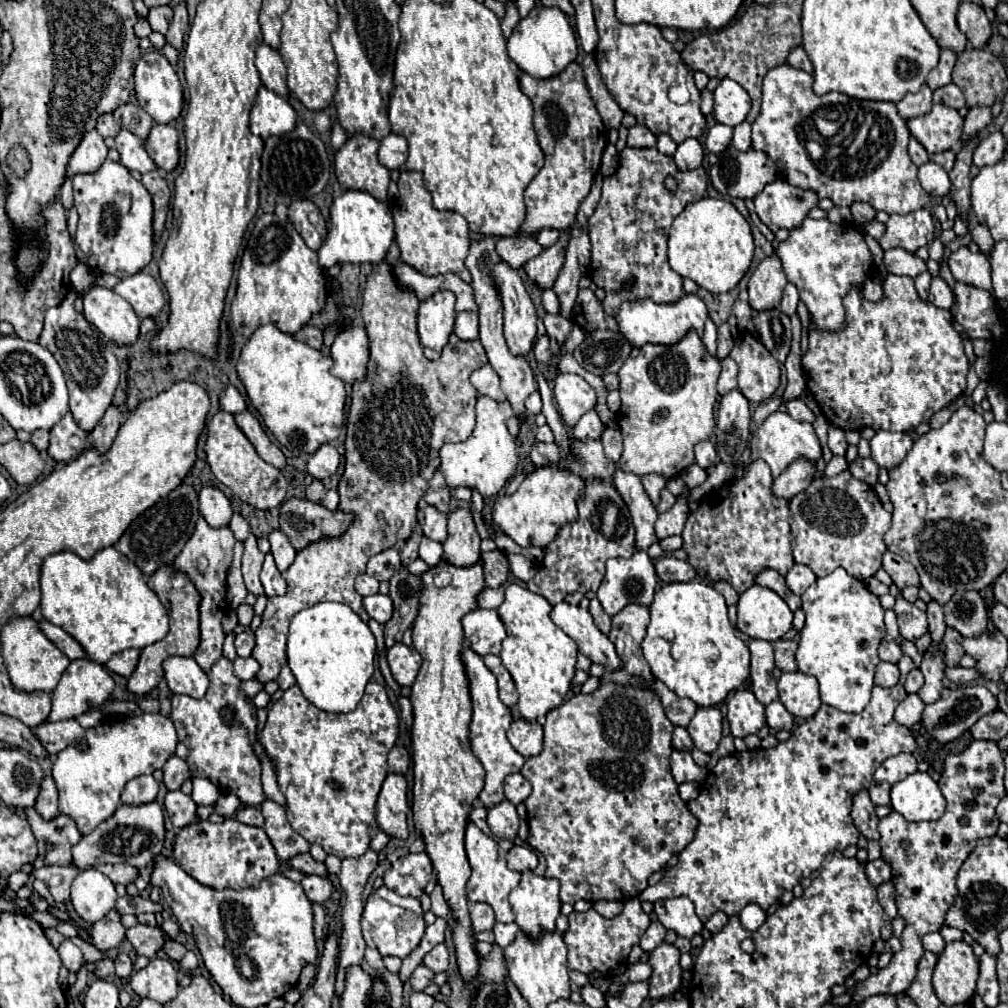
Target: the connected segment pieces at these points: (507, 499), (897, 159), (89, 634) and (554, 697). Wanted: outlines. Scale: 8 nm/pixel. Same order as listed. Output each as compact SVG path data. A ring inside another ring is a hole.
M538 467L512 495L492 497L492 523L504 535L512 537L520 547L544 547L548 545L564 523L578 517L576 499L582 495L584 481L568 471L556 471L552 467Z
M788 63L772 67L762 81L762 107L760 115L752 123L752 145L756 151L764 151L778 167L780 175L796 187L818 191L820 197L832 199L836 207L850 207L856 201L870 203L876 211L910 213L928 205L930 195L918 181L918 167L908 155L910 131L906 121L898 115L896 103L888 101L856 101L856 141L850 149L842 151L842 165L816 165L800 135L800 125L808 123L820 107L844 103L844 95L828 93L816 95L812 91L812 75L790 67Z
M114 547L100 549L90 561L84 561L70 551L46 557L42 563L40 585L42 585L40 609L44 619L70 633L84 647L88 657L100 665L104 665L114 653L120 653L130 647L144 649L156 641L162 641L168 635L166 607L162 605L158 595L148 587L146 577L142 575L142 571L138 571L136 563L126 559L126 555L118 553Z
M520 585L506 587L506 599L498 607L498 615L506 625L508 637L502 641L500 659L512 675L518 691L518 709L526 721L544 721L548 711L562 705L572 689L576 673L576 643L552 623L552 605Z

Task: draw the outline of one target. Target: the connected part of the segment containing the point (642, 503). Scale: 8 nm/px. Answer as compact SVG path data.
M620 467L614 471L614 487L622 495L624 503L630 509L634 527L636 527L636 549L648 549L652 543L656 543L654 523L656 523L656 509L650 503L650 497L646 495L642 481L634 473L626 473Z

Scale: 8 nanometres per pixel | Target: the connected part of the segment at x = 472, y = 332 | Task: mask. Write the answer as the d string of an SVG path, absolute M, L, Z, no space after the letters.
M470 311L458 313L456 315L454 333L462 341L474 341L474 339L478 339L478 313L470 313Z

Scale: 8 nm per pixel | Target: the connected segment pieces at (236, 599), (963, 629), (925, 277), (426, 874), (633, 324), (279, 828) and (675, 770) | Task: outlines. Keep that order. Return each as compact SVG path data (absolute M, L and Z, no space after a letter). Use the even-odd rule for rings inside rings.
M238 541L236 547L234 547L234 561L232 561L232 567L228 571L228 601L230 605L236 609L248 595L246 587L244 587L244 581L242 581L242 571L240 571L240 559L242 559L242 551L244 551L244 545Z
M964 591L954 595L944 605L944 621L962 637L976 637L988 625L988 611L978 591Z
M924 271L924 273L920 273L916 279L914 279L914 283L916 283L916 289L918 289L918 295L922 297L922 299L926 299L928 297L928 289L930 289L930 279L932 279L932 275L928 273L928 271Z
M426 853L400 857L384 873L384 885L404 897L420 897L432 877L432 861Z
M686 293L682 295L676 303L654 303L652 299L634 299L634 301L624 301L616 313L616 321L620 327L620 333L626 335L626 339L634 347L642 347L644 343L660 343L660 345L674 345L678 343L688 329L696 329L698 335L704 331L704 321L708 317L708 309L702 303L698 295Z
M266 799L262 803L262 815L266 819L264 831L270 837L274 849L278 853L278 859L282 863L288 863L292 857L310 851L310 843L306 839L302 839L302 835L298 835L290 827L290 823L286 819L286 811L282 805Z
M672 751L670 757L670 769L672 769L672 777L678 785L682 783L694 783L694 781L704 781L706 779L706 769L698 767L692 761L692 755L686 751Z

